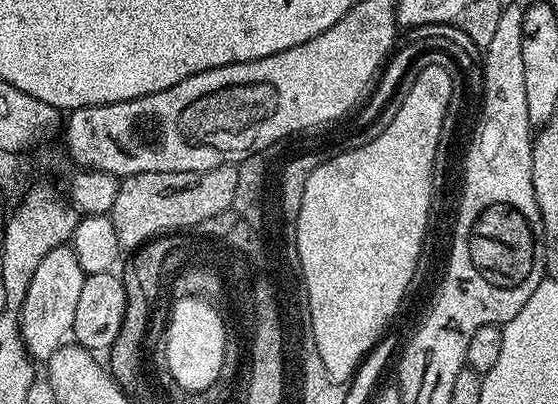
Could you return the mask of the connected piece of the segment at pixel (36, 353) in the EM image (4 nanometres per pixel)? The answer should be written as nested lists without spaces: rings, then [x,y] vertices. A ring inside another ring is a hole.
[[[69,245],[52,248],[52,252],[40,260],[40,268],[36,268],[32,284],[28,284],[28,296],[24,296],[20,315],[22,339],[31,359],[47,360],[71,337],[76,320],[76,304],[80,300],[80,288],[84,288],[86,275],[76,252]]]

